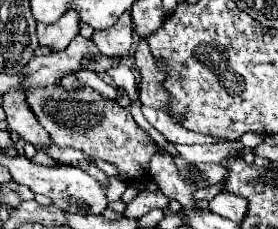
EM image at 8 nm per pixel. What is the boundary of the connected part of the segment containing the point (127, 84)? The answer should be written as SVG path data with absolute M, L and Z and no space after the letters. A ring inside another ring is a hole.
M120 64L120 66L116 66L116 68L110 68L108 74L110 74L110 78L114 80L114 84L116 84L118 88L126 90L126 94L130 96L130 104L134 104L134 100L138 98L138 88L136 88L136 80L134 80L132 70L130 70L128 66Z

